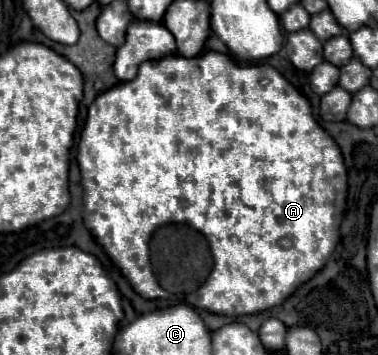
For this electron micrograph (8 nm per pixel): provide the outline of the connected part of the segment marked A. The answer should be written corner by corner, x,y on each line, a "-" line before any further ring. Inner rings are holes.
215,51
191,59
167,55
141,63
133,81
117,83
97,95
91,103
77,147
77,163
85,191
85,227
117,263
133,289
145,299
173,299
187,305
195,303
195,307
217,315
257,315
283,303
299,285
309,281
327,263
337,243
335,221
339,221
337,209
341,207
337,191
347,191
343,155
331,135
313,119
311,105
303,93
291,83
287,85
287,79
271,65
237,65
229,55

